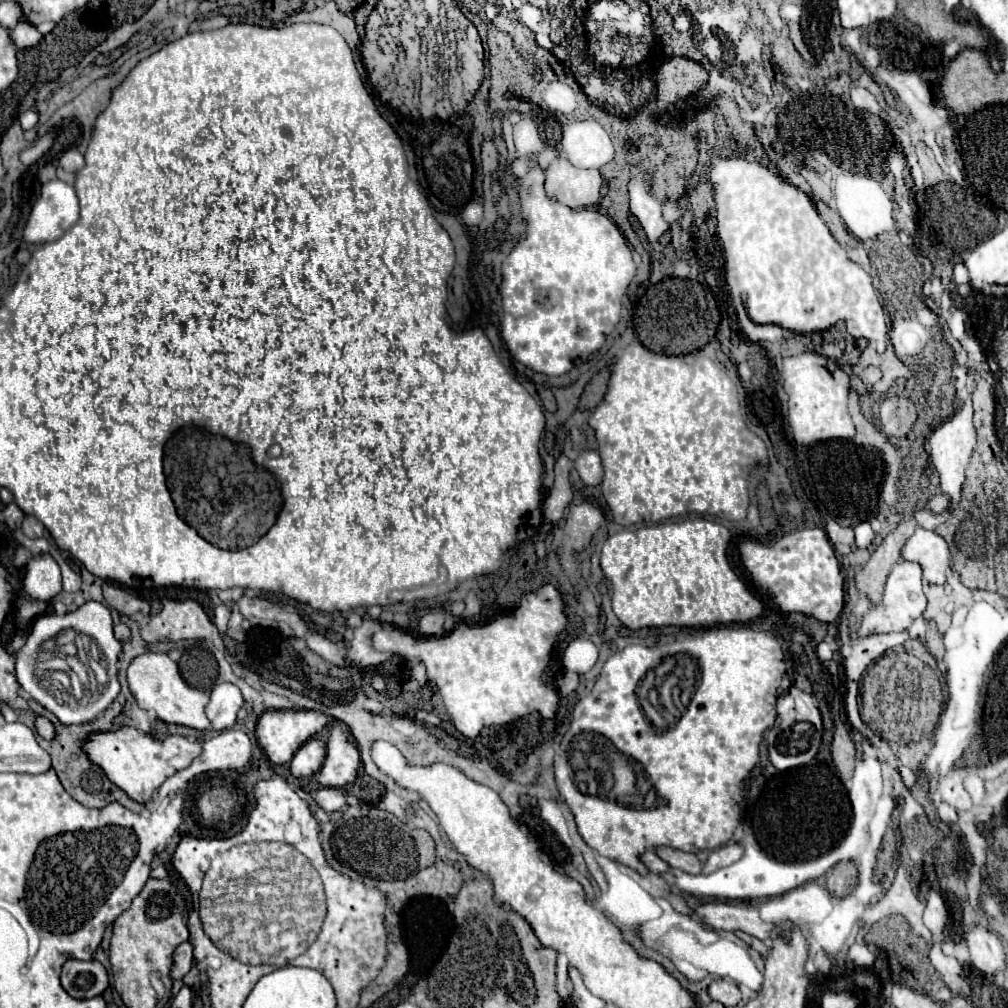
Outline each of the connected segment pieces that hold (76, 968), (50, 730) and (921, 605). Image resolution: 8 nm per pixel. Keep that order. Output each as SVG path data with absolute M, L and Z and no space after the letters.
M70 959L62 969L62 987L74 999L90 999L108 987L108 973L98 961Z
M36 715L34 723L36 723L36 731L38 731L38 735L40 735L42 739L48 741L48 739L52 739L52 735L56 735L54 723L52 723L50 719L46 719L44 715Z
M906 559L898 561L892 569L892 573L888 575L886 581L886 591L884 597L878 605L874 605L870 609L870 613L862 619L860 623L860 633L890 633L890 631L904 631L912 625L914 619L918 619L922 615L922 611L926 609L926 597L922 591L922 571L918 563L908 563Z

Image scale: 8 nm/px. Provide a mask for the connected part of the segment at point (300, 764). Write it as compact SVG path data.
M316 739L306 741L298 749L298 753L292 757L290 773L294 777L310 777L310 775L314 775L322 767L324 755L326 755L326 749L324 749L324 745L320 741L316 741Z

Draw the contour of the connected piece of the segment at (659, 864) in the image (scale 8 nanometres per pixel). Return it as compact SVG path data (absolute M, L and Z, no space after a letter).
M648 849L648 851L642 855L642 861L646 863L646 867L648 867L652 873L666 873L666 871L670 871L668 863L664 863L664 861L656 855L654 849Z

